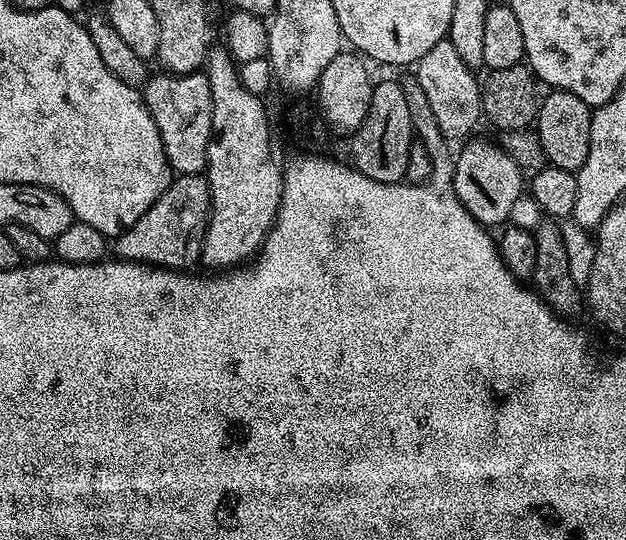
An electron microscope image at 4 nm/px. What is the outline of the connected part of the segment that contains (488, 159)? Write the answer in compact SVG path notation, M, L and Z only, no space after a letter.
M471 140L463 145L465 148L461 150L460 157L456 160L456 169L452 172L451 191L457 202L478 223L485 226L500 223L503 225L508 220L512 205L525 191L525 173L521 172L499 143L487 144L484 140Z

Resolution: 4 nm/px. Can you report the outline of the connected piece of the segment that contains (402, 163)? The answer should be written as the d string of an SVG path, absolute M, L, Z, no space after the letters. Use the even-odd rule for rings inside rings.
M384 80L375 85L370 98L370 110L366 110L366 118L362 126L351 133L351 163L366 178L374 178L374 182L399 184L406 174L406 162L410 158L410 150L414 143L414 129L410 118L410 106L406 102L403 83Z

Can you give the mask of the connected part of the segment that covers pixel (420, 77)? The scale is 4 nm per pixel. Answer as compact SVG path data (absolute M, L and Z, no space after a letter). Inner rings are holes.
M445 38L430 46L430 50L416 61L414 75L418 86L422 86L422 94L426 94L430 110L434 110L440 133L449 141L463 141L469 135L467 132L475 126L476 119L479 121L482 116L482 88L478 80L476 84L477 73L462 62L454 46Z

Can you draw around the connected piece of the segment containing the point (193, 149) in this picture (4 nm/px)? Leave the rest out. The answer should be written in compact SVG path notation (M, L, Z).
M203 71L149 75L142 89L144 105L158 126L169 169L179 175L201 175L208 166L208 144L212 140L212 95Z

